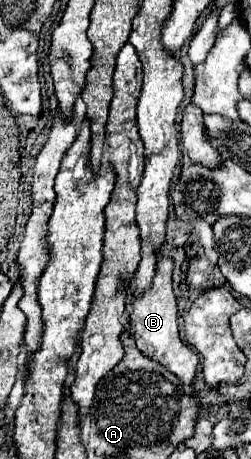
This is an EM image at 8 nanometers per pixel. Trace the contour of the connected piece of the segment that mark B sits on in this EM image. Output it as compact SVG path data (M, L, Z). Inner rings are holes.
M159 250L159 260L157 260L157 268L155 268L155 278L153 284L149 286L149 290L135 298L131 296L129 300L129 332L133 334L137 348L151 360L163 364L169 372L173 372L183 384L191 384L195 378L195 368L199 364L197 354L185 346L179 338L179 324L177 324L177 300L173 294L173 286L171 286L171 272L173 272L173 260L167 258L161 250Z

